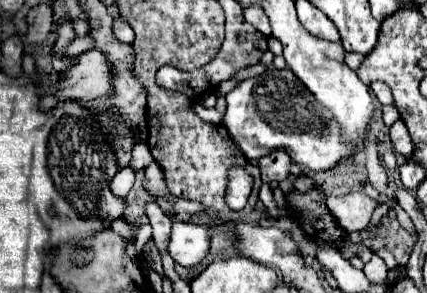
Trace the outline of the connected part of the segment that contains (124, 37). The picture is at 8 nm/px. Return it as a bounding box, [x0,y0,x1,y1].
[112,18,134,44]

